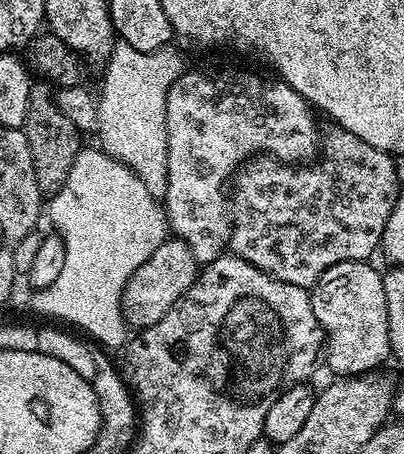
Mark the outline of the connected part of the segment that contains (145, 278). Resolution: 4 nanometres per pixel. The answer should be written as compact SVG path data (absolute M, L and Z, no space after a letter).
M167 238L152 254L152 258L148 258L148 262L144 262L144 266L140 266L134 271L132 278L126 283L126 289L122 291L122 314L126 317L127 325L131 329L141 330L160 322L160 318L164 318L164 314L168 314L168 310L172 310L172 306L179 298L194 285L194 279L197 278L200 271L199 257L196 252L195 256L193 250L184 241Z

